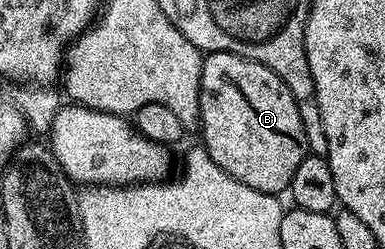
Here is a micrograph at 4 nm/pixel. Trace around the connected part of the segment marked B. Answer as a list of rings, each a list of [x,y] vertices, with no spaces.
[[[231,52],[206,53],[201,59],[199,112],[200,141],[211,160],[215,160],[215,164],[219,164],[227,176],[235,176],[239,184],[247,184],[247,188],[255,188],[255,192],[281,196],[288,191],[291,176],[295,176],[299,164],[303,164],[305,157],[310,154],[309,145],[295,96],[291,96],[291,88],[287,88],[287,84],[283,84],[283,80],[279,80],[271,68]]]

